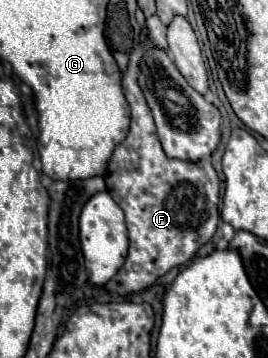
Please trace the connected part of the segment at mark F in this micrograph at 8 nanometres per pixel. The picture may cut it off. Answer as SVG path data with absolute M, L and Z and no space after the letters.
M157 16L147 18L145 28L147 34L141 34L137 48L131 54L129 68L123 76L123 92L131 106L131 128L127 138L115 148L105 174L107 190L125 212L129 230L127 260L113 280L107 282L107 290L117 294L145 290L173 266L187 264L195 252L211 240L219 220L219 178L211 166L211 158L203 158L197 164L171 160L165 156L155 134L153 116L145 104L137 76L141 72L141 58L145 50L157 46L167 50L167 40L165 26L161 20L157 20Z

